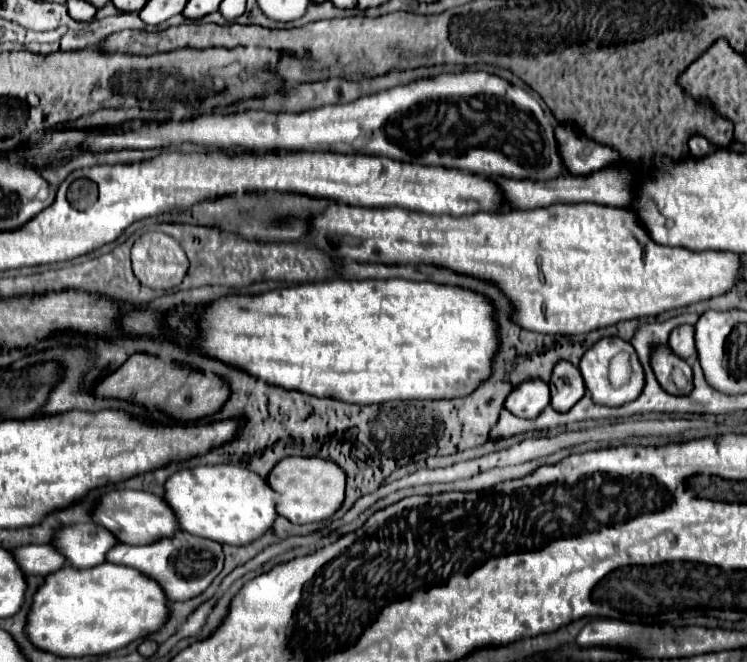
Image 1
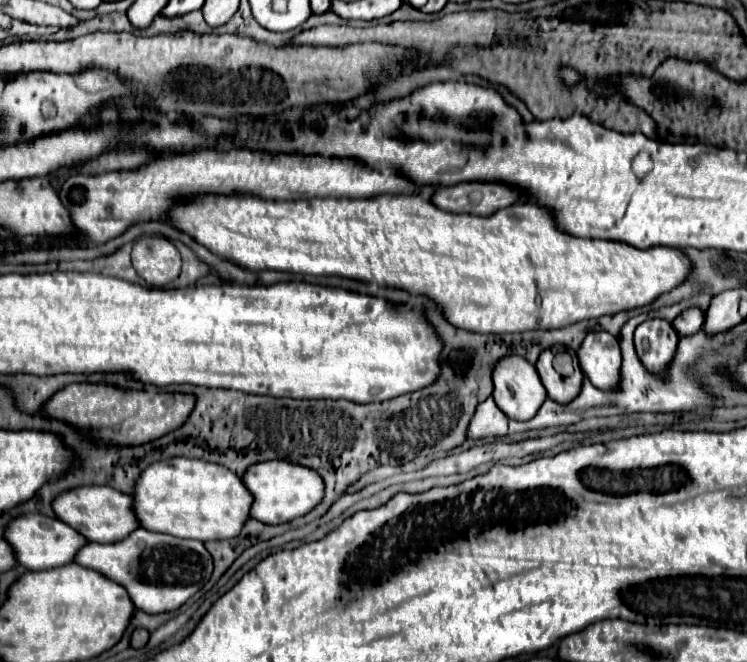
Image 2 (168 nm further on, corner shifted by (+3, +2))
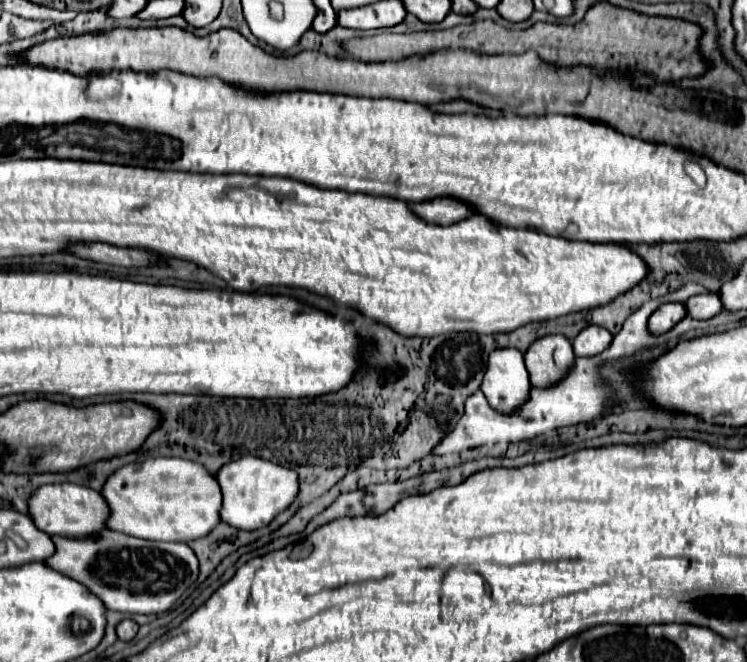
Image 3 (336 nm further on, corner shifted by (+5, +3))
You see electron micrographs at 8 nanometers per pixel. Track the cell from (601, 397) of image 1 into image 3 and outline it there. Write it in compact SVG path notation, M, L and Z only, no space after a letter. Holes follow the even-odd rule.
M590 325L582 333L578 333L572 347L574 347L574 355L578 355L578 357L594 357L594 355L606 351L606 347L610 347L610 343L612 343L612 335L604 327Z

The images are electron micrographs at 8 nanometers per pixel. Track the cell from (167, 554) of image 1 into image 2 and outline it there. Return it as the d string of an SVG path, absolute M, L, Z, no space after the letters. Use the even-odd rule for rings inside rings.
M138 528L120 542L112 544L84 544L74 562L90 568L112 582L126 588L136 610L146 614L160 614L180 608L190 596L194 596L212 576L214 564L212 556L198 540L176 540L174 536L164 536L158 532L144 532Z

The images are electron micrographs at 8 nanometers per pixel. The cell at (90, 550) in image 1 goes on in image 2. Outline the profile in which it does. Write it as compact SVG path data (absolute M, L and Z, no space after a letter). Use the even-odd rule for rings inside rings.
M38 512L20 514L12 522L8 522L4 528L4 540L8 540L16 562L26 570L46 570L70 564L72 556L76 556L76 548L80 548L80 544L86 544L84 536L80 536L74 528Z

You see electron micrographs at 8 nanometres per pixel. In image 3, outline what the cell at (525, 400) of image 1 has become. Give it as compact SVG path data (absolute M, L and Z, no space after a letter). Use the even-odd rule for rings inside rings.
M514 347L492 351L480 389L496 411L518 411L532 389L524 355Z

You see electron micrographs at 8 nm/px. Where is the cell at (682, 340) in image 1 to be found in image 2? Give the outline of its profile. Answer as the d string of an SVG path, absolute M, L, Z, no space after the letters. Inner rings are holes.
M686 308L680 316L676 316L676 320L672 322L676 332L680 336L690 336L694 332L698 332L704 324L704 310L700 308Z

